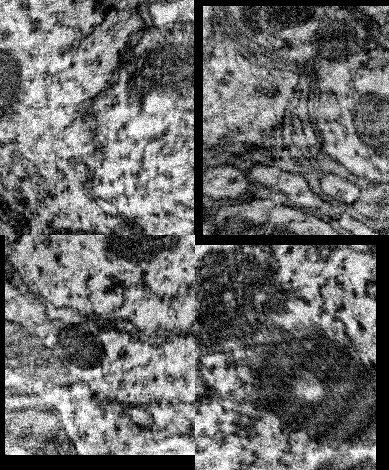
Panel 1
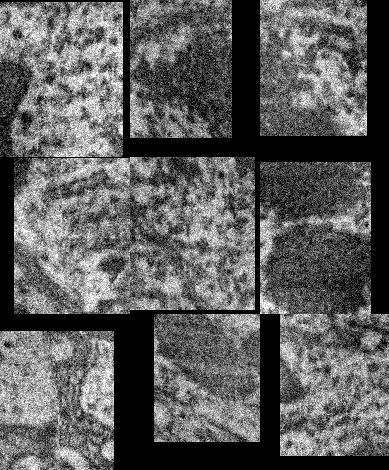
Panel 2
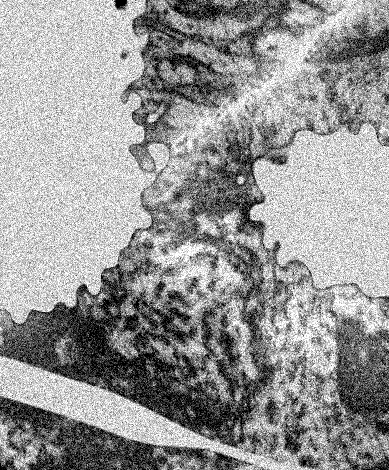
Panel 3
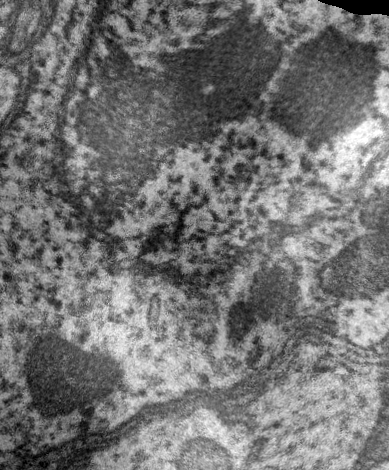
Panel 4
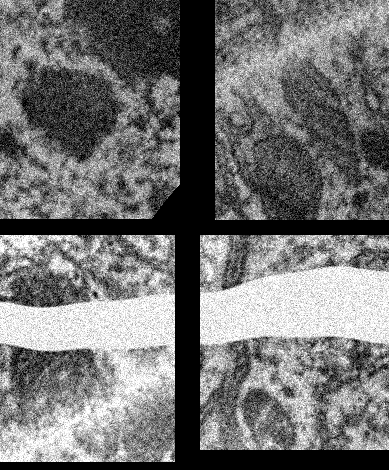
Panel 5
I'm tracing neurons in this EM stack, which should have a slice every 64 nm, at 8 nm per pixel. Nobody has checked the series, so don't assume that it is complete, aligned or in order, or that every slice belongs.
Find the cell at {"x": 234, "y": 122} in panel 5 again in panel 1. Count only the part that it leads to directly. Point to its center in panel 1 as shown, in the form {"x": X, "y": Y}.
{"x": 335, "y": 189}

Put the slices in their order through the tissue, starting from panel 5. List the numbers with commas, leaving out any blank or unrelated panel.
5, 1, 3, 4, 2

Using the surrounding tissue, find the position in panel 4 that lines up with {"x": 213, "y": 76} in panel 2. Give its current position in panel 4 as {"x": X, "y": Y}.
{"x": 122, "y": 135}

